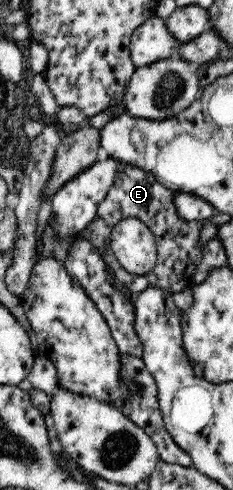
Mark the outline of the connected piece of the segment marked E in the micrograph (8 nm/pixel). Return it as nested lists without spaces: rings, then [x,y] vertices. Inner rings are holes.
[[[123,164],[121,172],[108,190],[107,196],[98,204],[95,219],[89,226],[90,240],[96,246],[104,259],[110,265],[116,277],[134,294],[143,292],[147,286],[181,292],[189,289],[196,282],[193,280],[195,268],[201,260],[202,250],[197,247],[201,221],[184,222],[178,218],[173,196],[177,192],[169,190],[161,184],[151,173],[145,172],[133,165]],[[125,218],[137,218],[145,223],[153,233],[158,250],[158,261],[155,268],[145,276],[132,275],[119,264],[115,253],[110,248],[110,231]]]

